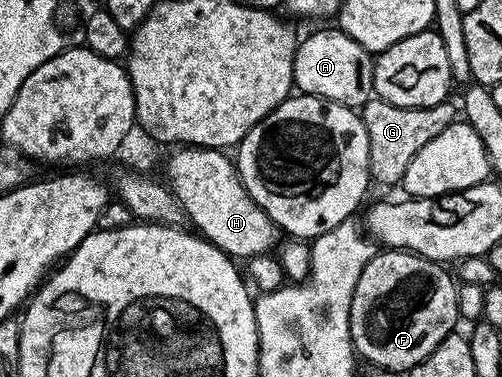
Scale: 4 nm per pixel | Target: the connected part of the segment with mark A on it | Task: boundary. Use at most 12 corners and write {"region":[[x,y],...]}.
{"region":[[342,30],[299,41],[303,94],[360,108],[375,97],[374,58]]}

